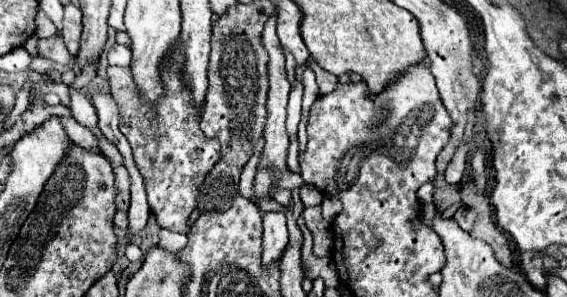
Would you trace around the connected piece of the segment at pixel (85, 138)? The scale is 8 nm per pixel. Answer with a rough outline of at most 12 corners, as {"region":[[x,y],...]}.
{"region":[[73,117],[63,121],[69,139],[85,149],[99,149],[91,131],[81,127]]}

